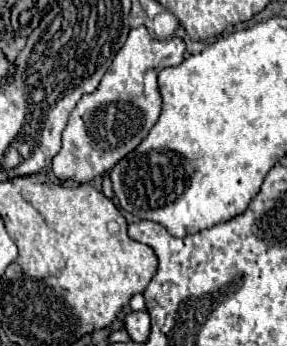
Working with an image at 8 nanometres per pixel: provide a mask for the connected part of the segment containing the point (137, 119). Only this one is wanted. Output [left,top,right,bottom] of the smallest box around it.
[51,25,185,183]

